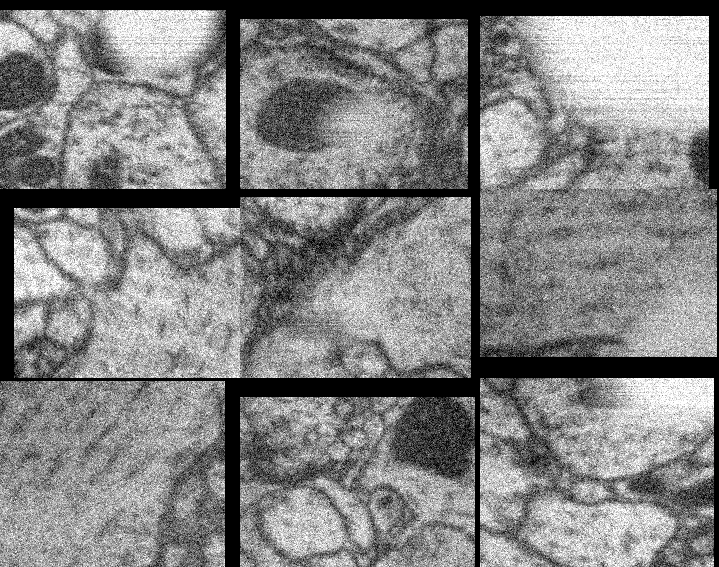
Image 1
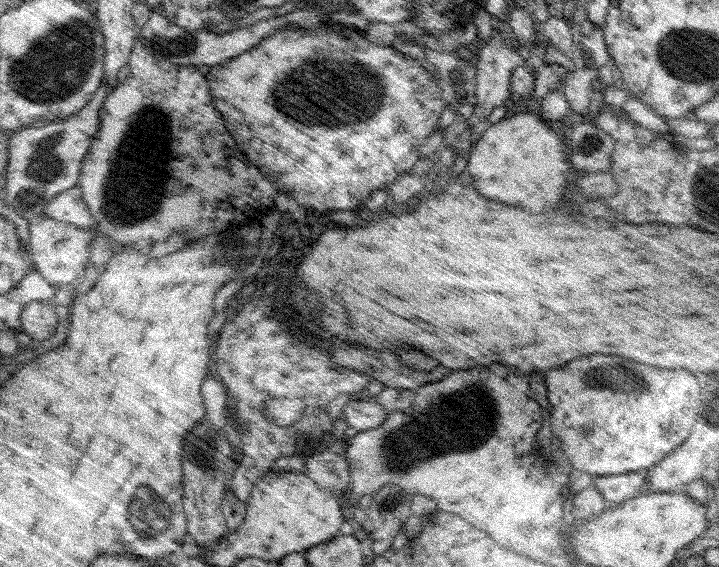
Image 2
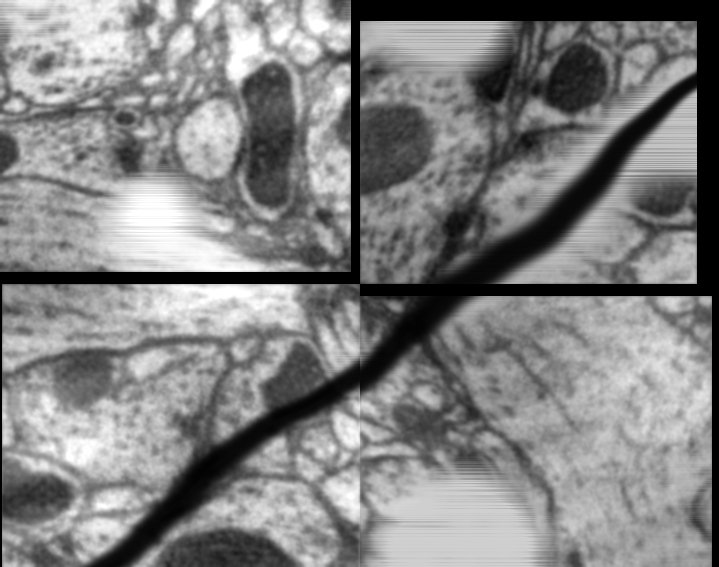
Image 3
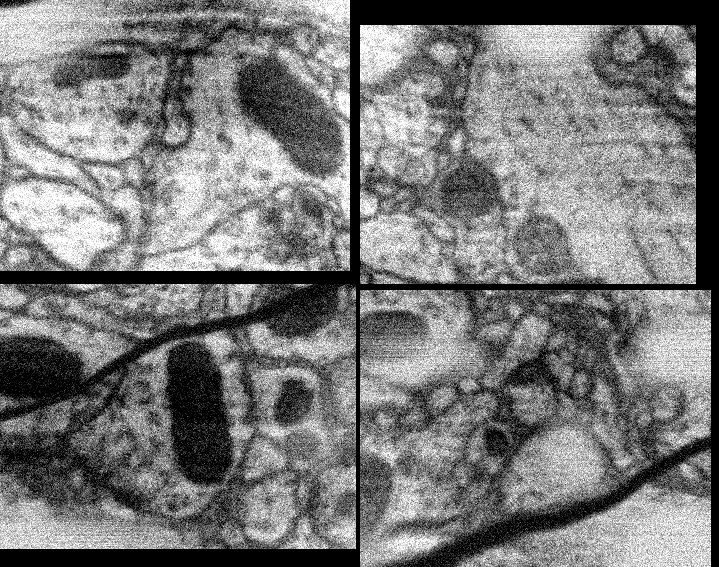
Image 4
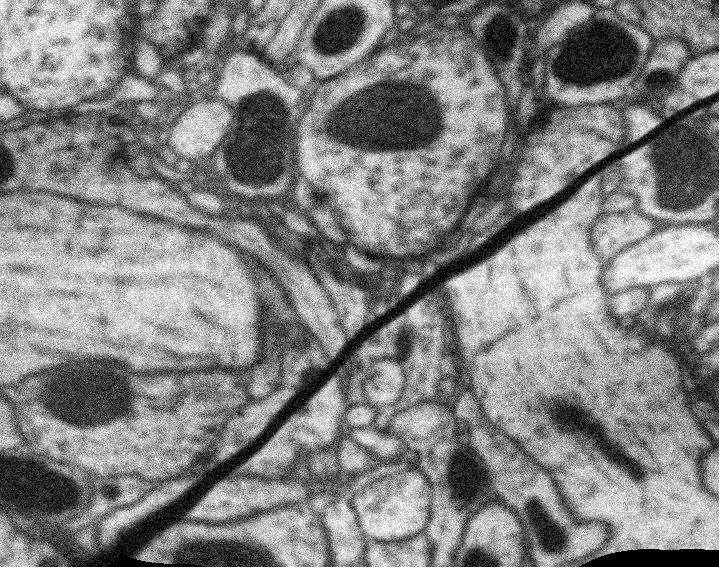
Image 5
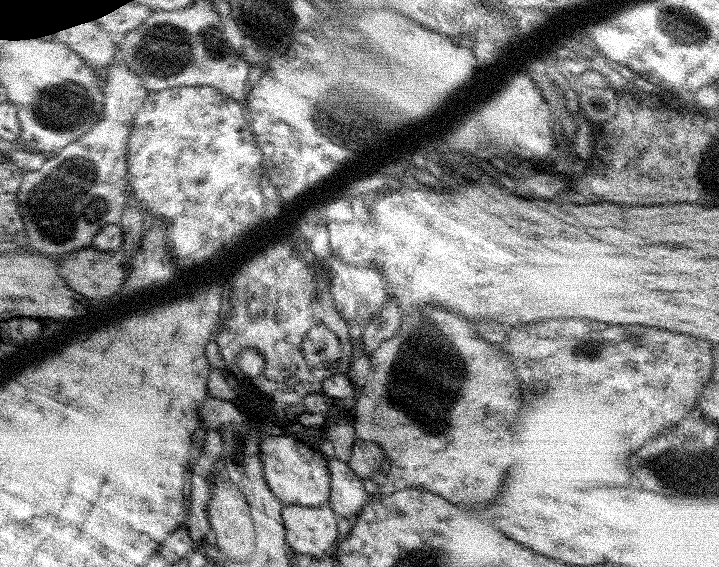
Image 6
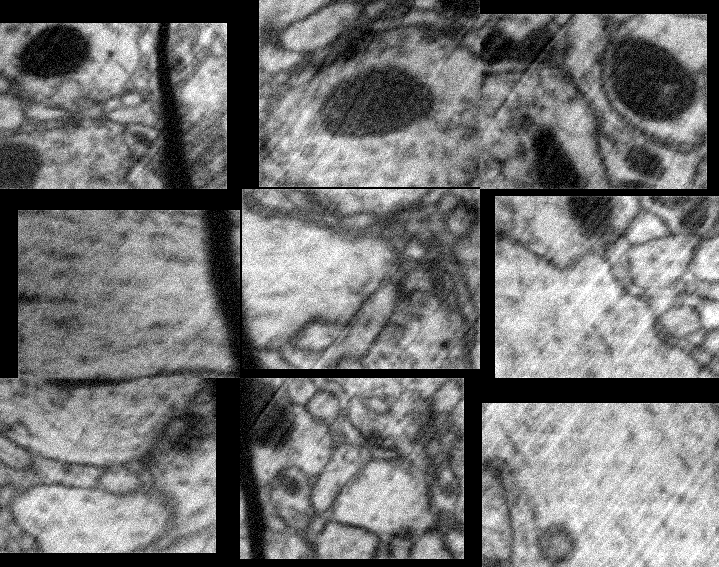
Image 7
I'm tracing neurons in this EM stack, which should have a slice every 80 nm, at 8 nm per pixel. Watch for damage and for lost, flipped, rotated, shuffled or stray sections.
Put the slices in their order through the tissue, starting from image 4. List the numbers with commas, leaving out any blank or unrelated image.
4, 2, 7, 1, 6, 3, 5

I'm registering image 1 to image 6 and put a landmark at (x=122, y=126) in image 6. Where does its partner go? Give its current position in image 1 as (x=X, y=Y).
(x=68, y=108)

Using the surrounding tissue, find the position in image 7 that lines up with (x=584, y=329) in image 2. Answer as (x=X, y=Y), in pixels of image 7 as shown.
(x=187, y=345)

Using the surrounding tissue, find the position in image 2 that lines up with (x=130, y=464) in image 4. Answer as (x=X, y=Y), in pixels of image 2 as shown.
(x=216, y=211)

